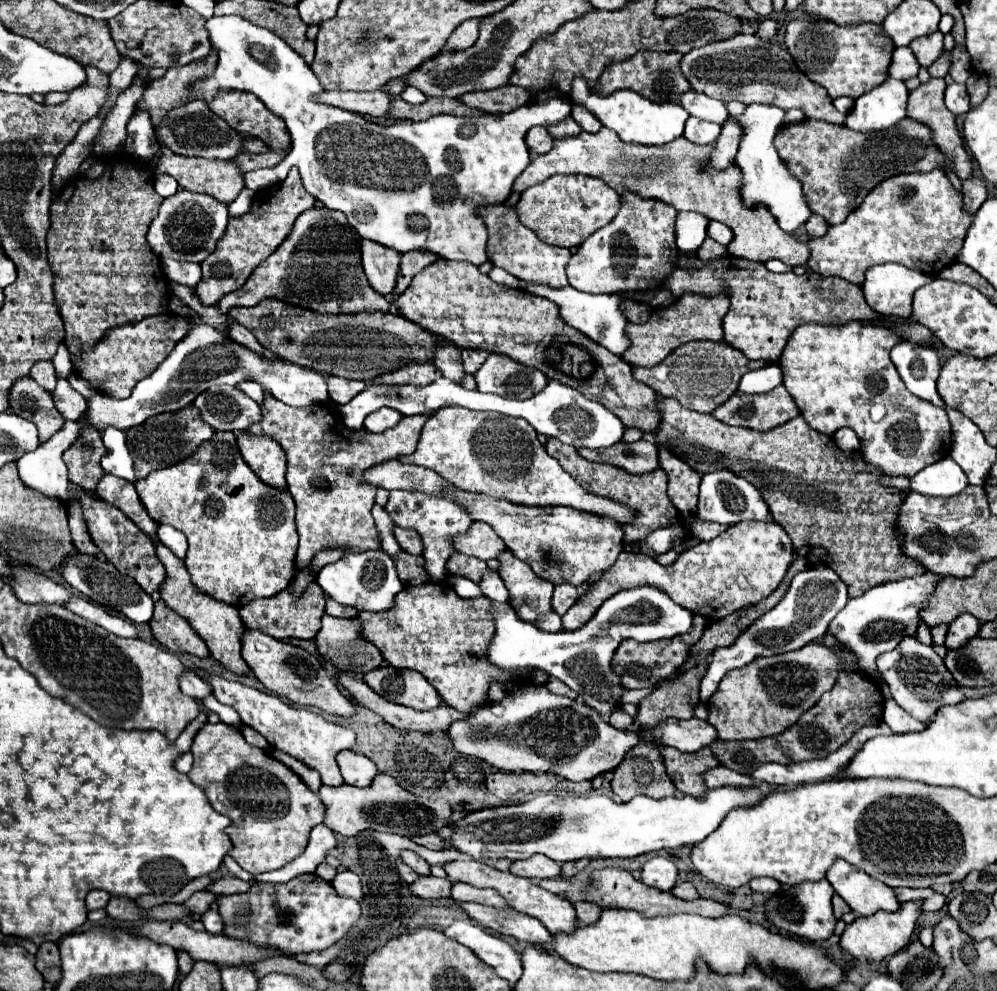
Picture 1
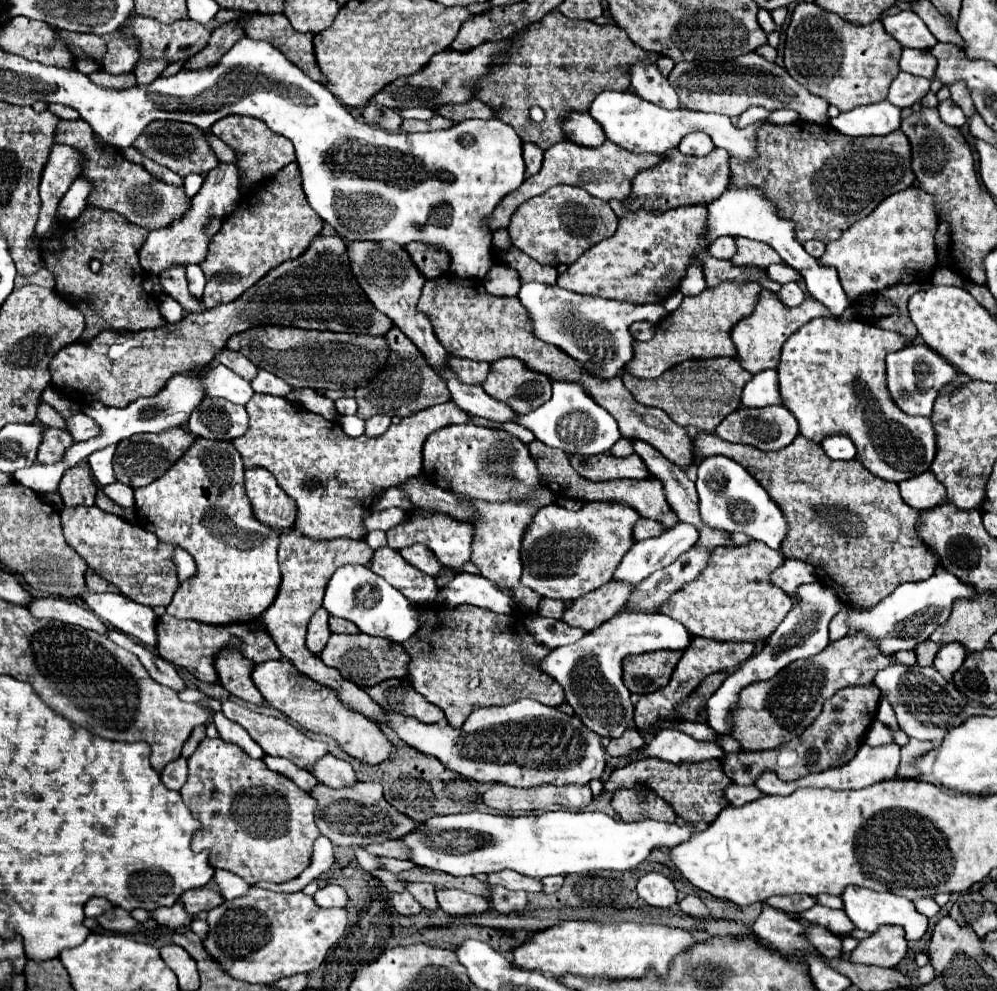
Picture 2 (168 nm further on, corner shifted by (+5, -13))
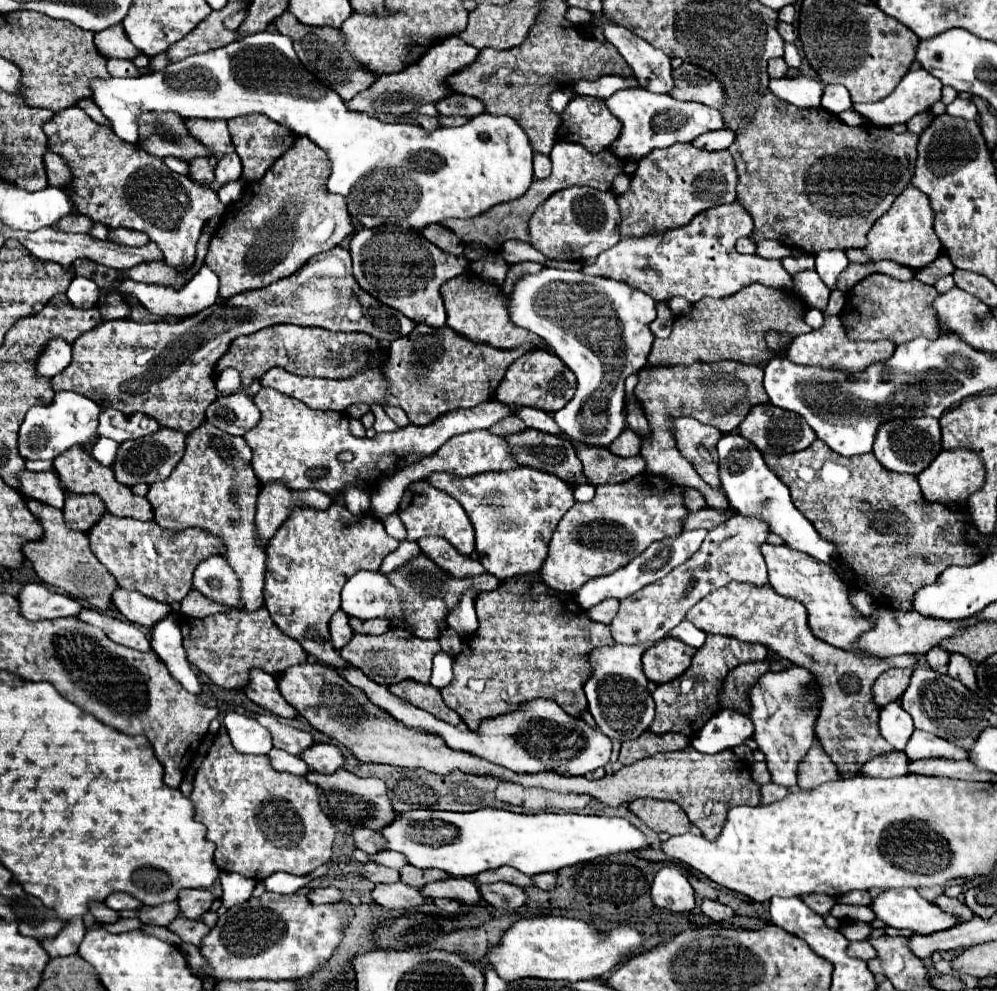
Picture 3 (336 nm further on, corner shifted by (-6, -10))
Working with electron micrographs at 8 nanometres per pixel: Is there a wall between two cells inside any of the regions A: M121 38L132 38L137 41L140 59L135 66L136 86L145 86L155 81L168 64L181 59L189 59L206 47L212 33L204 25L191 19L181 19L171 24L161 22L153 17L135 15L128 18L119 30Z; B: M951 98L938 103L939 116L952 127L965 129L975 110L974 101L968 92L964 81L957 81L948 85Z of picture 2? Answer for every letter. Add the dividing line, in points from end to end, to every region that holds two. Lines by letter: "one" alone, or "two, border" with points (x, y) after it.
A: two, border (140, 58), (160, 58), (168, 63)
B: two, border (950, 99), (960, 109), (969, 118)

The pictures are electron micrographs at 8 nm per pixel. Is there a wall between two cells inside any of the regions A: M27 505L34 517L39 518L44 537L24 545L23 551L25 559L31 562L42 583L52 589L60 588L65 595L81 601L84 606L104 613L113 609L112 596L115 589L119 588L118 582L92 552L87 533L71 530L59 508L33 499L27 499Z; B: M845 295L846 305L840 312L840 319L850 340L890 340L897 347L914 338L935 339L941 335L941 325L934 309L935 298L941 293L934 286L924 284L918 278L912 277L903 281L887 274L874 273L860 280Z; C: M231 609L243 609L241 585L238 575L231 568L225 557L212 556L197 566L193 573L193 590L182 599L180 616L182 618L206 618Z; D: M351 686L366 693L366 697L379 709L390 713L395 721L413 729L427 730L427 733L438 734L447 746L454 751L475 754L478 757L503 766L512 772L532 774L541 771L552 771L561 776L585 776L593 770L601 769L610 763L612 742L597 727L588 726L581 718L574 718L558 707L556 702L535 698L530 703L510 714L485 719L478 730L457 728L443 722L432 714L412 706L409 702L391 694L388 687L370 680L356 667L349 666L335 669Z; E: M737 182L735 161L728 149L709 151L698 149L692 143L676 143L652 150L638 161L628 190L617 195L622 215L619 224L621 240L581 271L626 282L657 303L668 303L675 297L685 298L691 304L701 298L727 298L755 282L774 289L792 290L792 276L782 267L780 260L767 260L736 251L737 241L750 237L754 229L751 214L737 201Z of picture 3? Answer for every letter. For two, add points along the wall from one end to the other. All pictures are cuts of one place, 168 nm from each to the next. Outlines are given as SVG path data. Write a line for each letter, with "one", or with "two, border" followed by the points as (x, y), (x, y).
A: one
B: one
C: two, border (193, 590), (196, 589), (213, 601), (221, 602), (231, 608)
D: one
E: two, border (736, 201), (709, 207), (680, 227), (639, 237), (621, 237)

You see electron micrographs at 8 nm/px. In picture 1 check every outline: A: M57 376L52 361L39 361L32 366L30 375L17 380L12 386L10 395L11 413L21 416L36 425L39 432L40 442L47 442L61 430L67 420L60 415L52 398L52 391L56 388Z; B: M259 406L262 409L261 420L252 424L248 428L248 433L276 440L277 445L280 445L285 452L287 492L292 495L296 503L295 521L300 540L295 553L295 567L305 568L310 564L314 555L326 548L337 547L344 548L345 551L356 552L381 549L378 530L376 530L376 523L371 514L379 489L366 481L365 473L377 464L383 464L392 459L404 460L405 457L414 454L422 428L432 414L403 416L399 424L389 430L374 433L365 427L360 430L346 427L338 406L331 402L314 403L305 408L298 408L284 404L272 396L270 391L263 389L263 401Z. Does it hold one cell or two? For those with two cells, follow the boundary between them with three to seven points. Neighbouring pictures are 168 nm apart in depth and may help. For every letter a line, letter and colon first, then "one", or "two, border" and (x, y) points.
A: two, border (30, 376), (32, 380), (50, 393)
B: one

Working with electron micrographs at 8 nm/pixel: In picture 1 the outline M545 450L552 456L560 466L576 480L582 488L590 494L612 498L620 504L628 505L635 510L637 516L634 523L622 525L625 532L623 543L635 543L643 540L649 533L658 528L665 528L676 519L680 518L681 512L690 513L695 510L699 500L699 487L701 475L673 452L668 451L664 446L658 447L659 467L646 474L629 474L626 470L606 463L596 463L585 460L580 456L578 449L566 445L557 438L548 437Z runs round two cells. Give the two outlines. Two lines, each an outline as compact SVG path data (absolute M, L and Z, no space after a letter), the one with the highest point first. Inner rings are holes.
M548 437L546 440L545 450L552 456L560 466L576 480L582 488L590 494L612 498L620 504L628 505L631 510L635 510L637 516L634 523L622 525L625 532L623 543L635 543L643 540L649 533L658 528L665 528L679 517L679 510L672 504L667 493L668 476L662 468L656 468L646 474L629 474L626 470L606 463L596 463L585 460L580 456L578 449L574 446L566 445L557 438Z
M664 446L658 447L659 468L668 476L667 493L672 504L681 512L695 510L699 500L701 475Z

